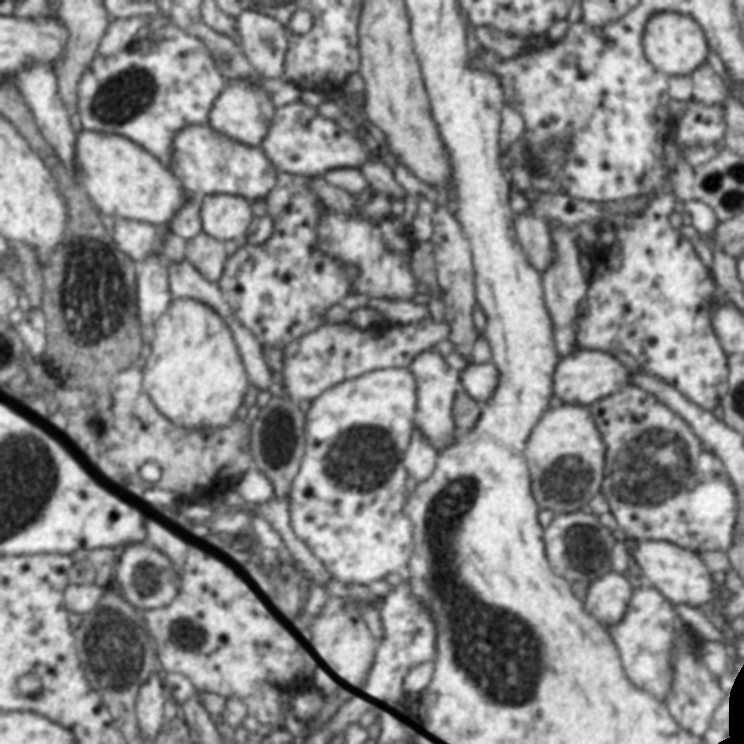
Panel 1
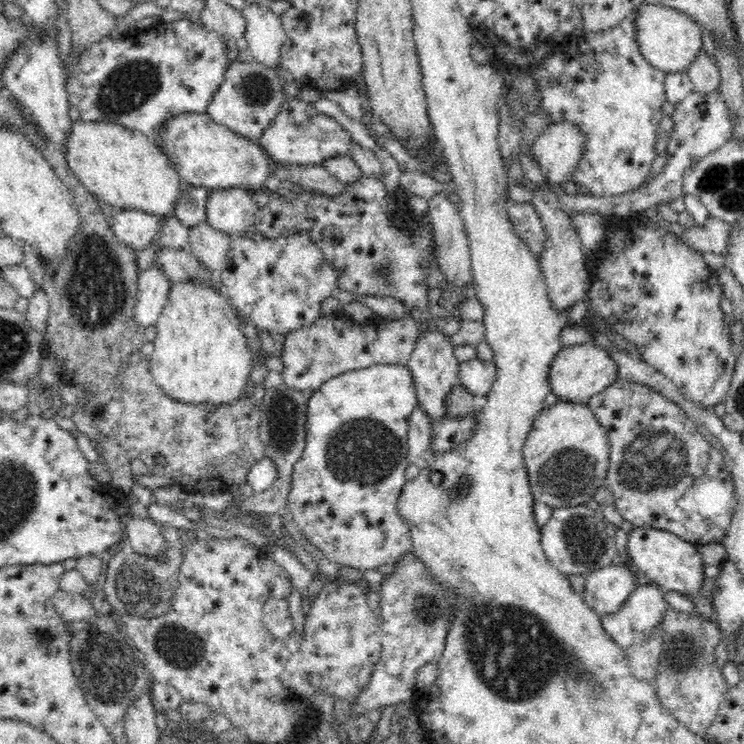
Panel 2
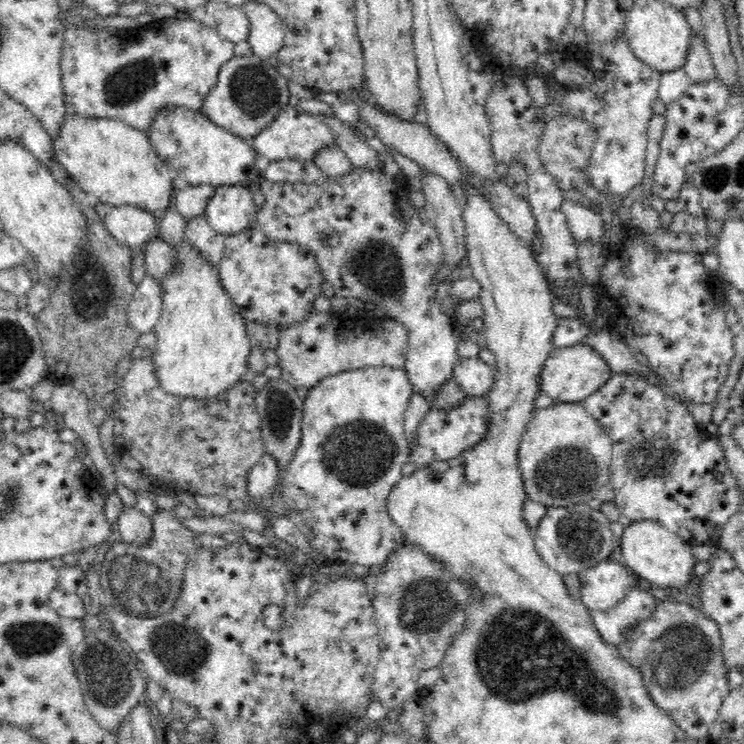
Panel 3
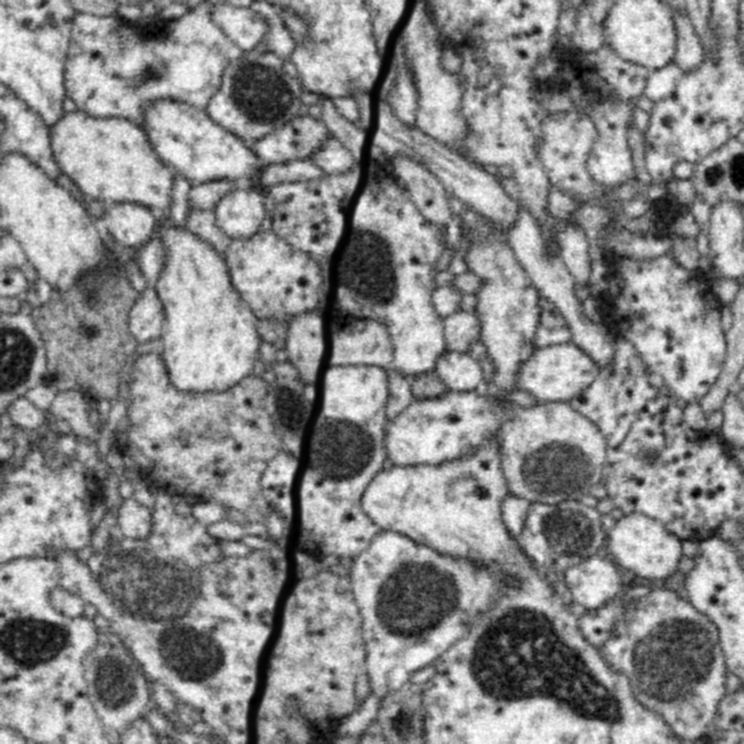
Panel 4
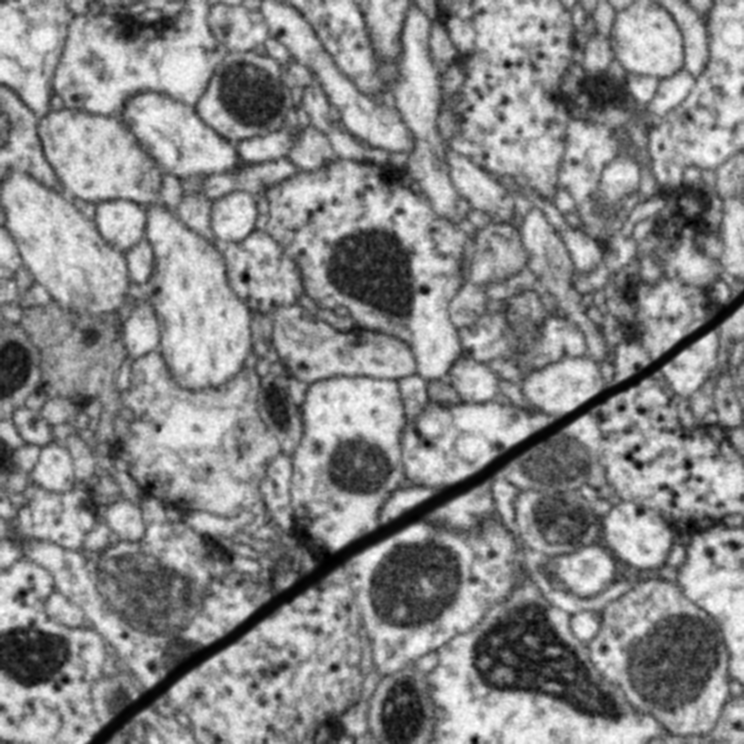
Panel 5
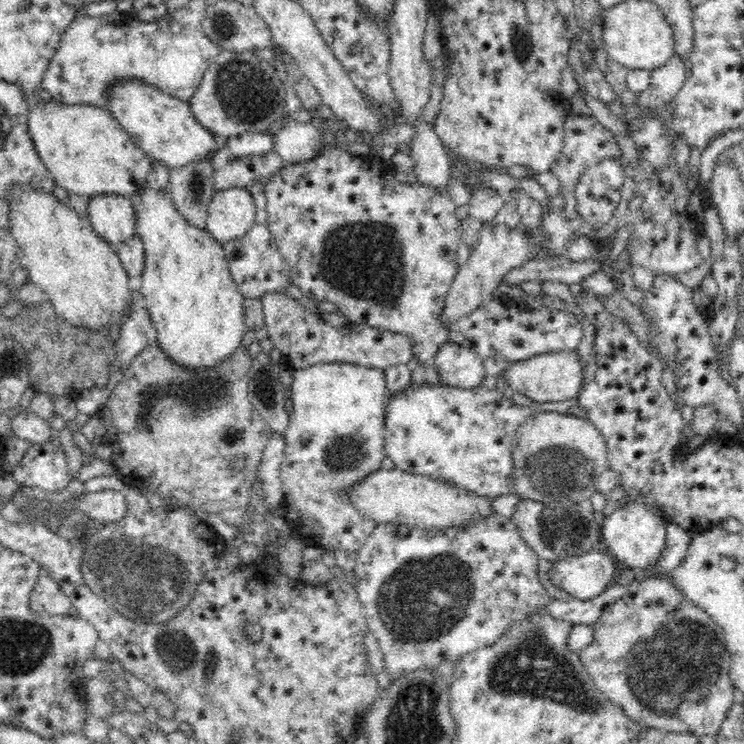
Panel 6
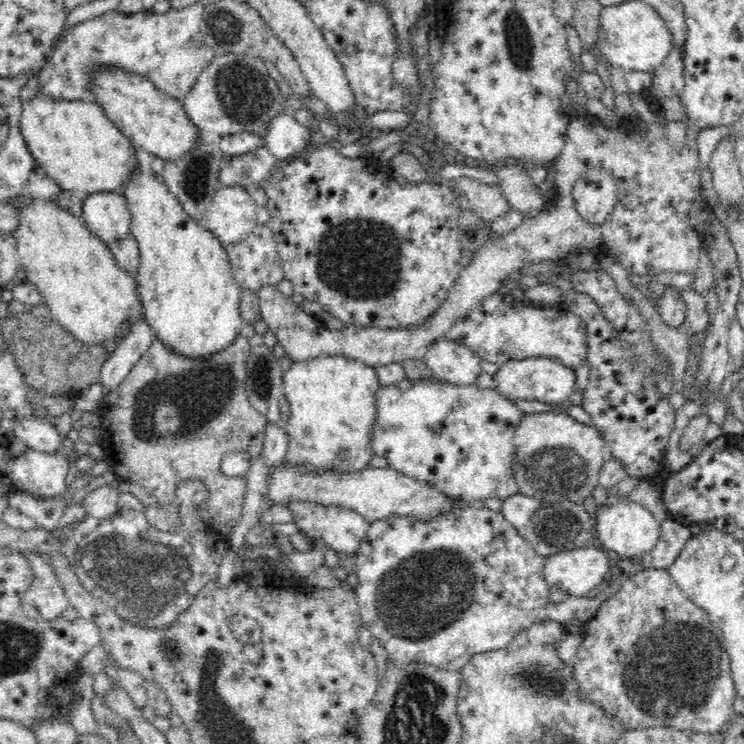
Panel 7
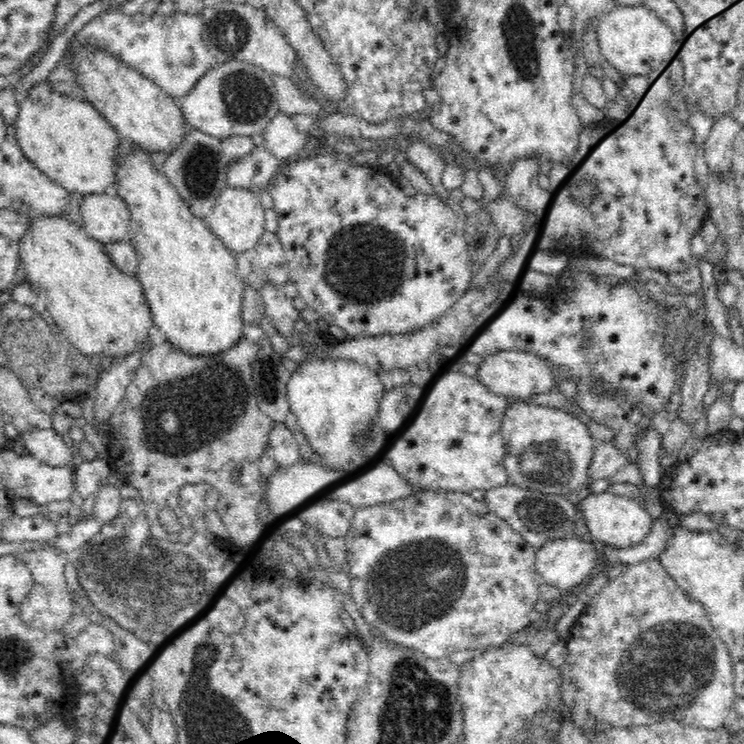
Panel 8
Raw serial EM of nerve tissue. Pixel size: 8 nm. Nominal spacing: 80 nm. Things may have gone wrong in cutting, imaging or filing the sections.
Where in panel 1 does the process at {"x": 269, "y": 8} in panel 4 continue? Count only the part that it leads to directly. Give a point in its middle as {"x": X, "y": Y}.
{"x": 264, "y": 42}

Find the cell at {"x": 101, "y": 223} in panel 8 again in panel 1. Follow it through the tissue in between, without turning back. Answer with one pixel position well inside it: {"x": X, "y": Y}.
{"x": 138, "y": 238}

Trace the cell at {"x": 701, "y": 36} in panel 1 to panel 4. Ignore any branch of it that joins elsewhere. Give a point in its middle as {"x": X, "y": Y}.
{"x": 640, "y": 28}

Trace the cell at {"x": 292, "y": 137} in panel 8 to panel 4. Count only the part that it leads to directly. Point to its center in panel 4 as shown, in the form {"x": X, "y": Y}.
{"x": 333, "y": 157}

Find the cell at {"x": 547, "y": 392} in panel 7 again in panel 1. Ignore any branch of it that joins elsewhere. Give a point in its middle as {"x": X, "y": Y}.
{"x": 585, "y": 376}

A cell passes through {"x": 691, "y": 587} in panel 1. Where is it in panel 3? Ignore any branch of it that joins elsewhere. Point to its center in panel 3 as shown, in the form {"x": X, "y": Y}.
{"x": 654, "y": 553}

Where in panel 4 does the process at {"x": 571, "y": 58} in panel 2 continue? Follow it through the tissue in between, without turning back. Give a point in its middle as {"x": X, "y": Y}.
{"x": 602, "y": 85}

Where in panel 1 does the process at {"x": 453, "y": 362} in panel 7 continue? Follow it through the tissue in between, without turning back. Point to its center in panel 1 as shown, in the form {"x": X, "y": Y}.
{"x": 481, "y": 382}

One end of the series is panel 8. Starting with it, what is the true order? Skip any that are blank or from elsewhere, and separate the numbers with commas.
8, 7, 6, 5, 4, 3, 2, 1

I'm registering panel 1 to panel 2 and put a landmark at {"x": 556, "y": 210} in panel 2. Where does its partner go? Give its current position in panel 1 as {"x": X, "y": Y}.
{"x": 554, "y": 212}

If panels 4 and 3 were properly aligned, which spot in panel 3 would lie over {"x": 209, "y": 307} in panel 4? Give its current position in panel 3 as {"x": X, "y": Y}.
{"x": 201, "y": 305}

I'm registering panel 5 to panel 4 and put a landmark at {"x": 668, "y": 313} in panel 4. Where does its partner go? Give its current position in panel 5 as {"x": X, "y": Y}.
{"x": 682, "y": 326}

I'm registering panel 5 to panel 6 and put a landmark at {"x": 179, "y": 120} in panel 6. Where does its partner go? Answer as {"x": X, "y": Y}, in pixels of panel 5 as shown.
{"x": 181, "y": 123}

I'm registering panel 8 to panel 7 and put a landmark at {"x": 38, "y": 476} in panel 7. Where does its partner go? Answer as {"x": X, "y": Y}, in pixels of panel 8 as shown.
{"x": 43, "y": 480}

